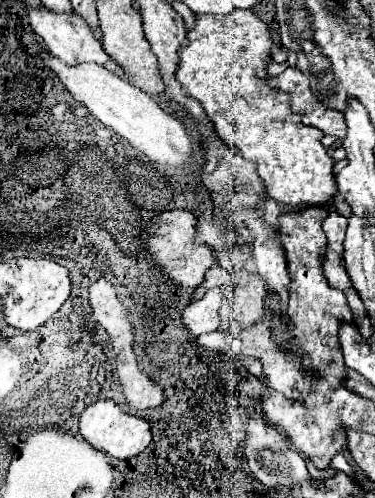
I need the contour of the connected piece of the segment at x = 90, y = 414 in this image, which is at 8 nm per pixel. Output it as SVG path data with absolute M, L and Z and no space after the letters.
M97 401L89 405L79 417L79 433L83 435L85 441L89 441L89 445L121 461L139 455L151 443L149 421L123 413L115 401Z

